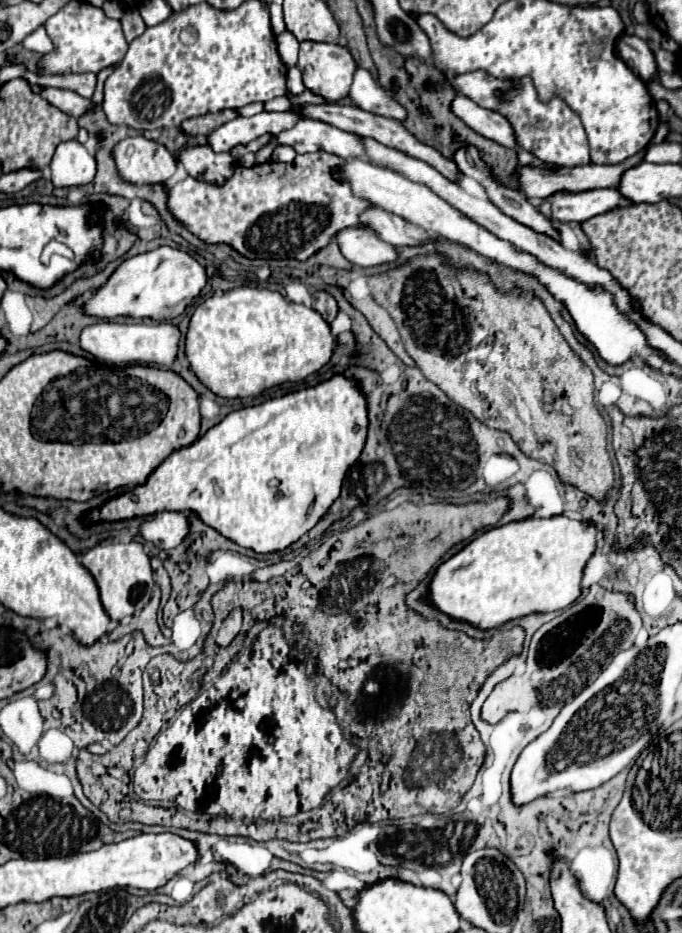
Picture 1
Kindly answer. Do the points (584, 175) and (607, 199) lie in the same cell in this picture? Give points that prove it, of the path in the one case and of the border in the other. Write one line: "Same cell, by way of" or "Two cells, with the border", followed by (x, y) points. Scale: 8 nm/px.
Two cells, with the border (548, 200), (553, 194), (558, 194), (559, 192), (564, 191), (576, 194), (577, 192), (587, 192), (587, 190), (617, 189)

